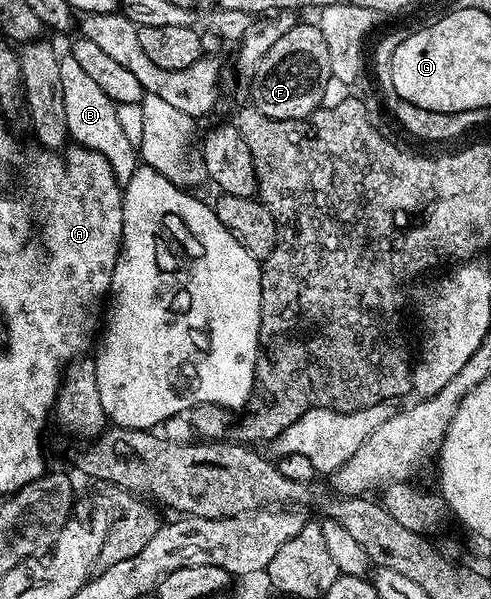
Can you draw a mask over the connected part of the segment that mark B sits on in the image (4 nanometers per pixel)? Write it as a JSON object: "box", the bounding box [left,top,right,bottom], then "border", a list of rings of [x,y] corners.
{"box":[59,53,140,185],"border":[[[71,53],[61,54],[59,69],[69,138],[79,146],[101,152],[114,169],[115,179],[121,185],[128,183],[139,166],[140,158],[136,145],[123,132],[117,113],[118,105],[83,71]]]}

